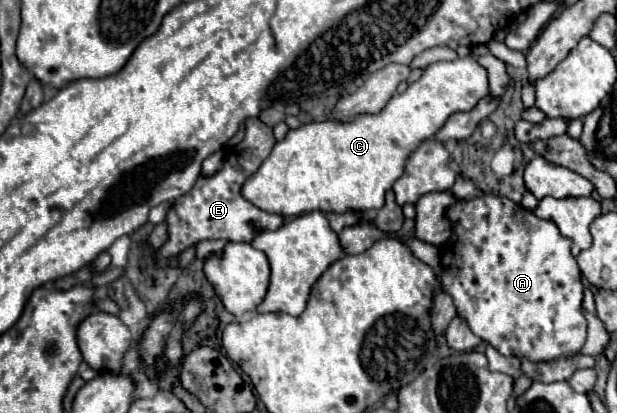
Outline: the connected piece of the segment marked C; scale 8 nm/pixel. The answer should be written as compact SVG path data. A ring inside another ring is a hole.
M474 55L460 57L456 61L432 63L418 81L410 83L404 93L394 95L380 113L362 113L348 123L312 121L300 125L298 129L290 129L286 137L272 147L272 153L260 169L244 183L242 195L256 207L284 217L296 217L310 211L362 213L368 209L380 209L386 191L390 191L394 181L402 175L404 163L412 151L422 141L434 137L452 113L470 111L484 95L488 95L488 73L482 65L478 65Z

